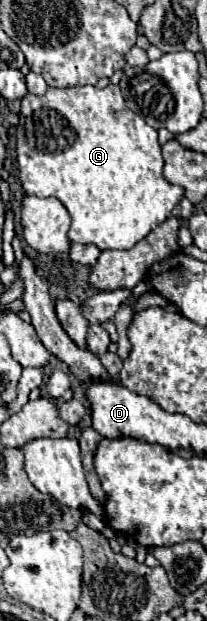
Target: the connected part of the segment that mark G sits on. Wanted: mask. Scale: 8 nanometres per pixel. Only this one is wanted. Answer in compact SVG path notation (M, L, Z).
M93 85L85 87L71 87L71 89L49 89L43 97L27 93L27 97L21 101L21 113L19 113L19 127L17 127L17 163L19 163L19 179L23 183L23 189L27 195L37 197L57 197L69 211L73 223L69 229L69 239L73 243L93 243L99 249L131 249L135 243L147 237L149 231L153 231L157 225L161 225L173 211L173 207L183 199L185 189L179 185L169 183L163 177L163 155L161 145L157 141L157 131L145 123L145 119L133 111L127 109L127 103L121 95L119 85L107 85L105 89L97 89Z

